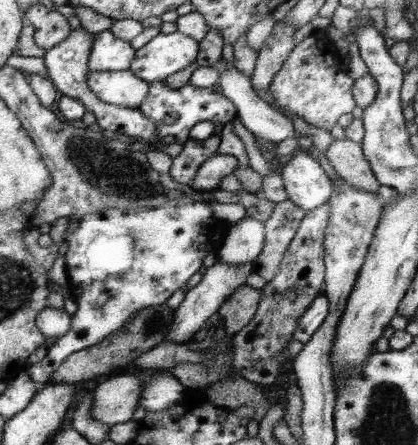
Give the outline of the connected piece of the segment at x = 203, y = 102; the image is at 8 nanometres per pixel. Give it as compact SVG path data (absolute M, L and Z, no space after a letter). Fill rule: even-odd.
M163 80L150 83L149 92L138 109L156 126L156 133L160 136L160 140L165 139L178 144L185 144L189 140L189 130L197 122L209 120L216 125L218 131L229 120L236 117L236 106L223 96L217 87L197 88L187 83L179 88L171 88ZM171 112L177 114L177 120L167 124L165 116L169 116Z

